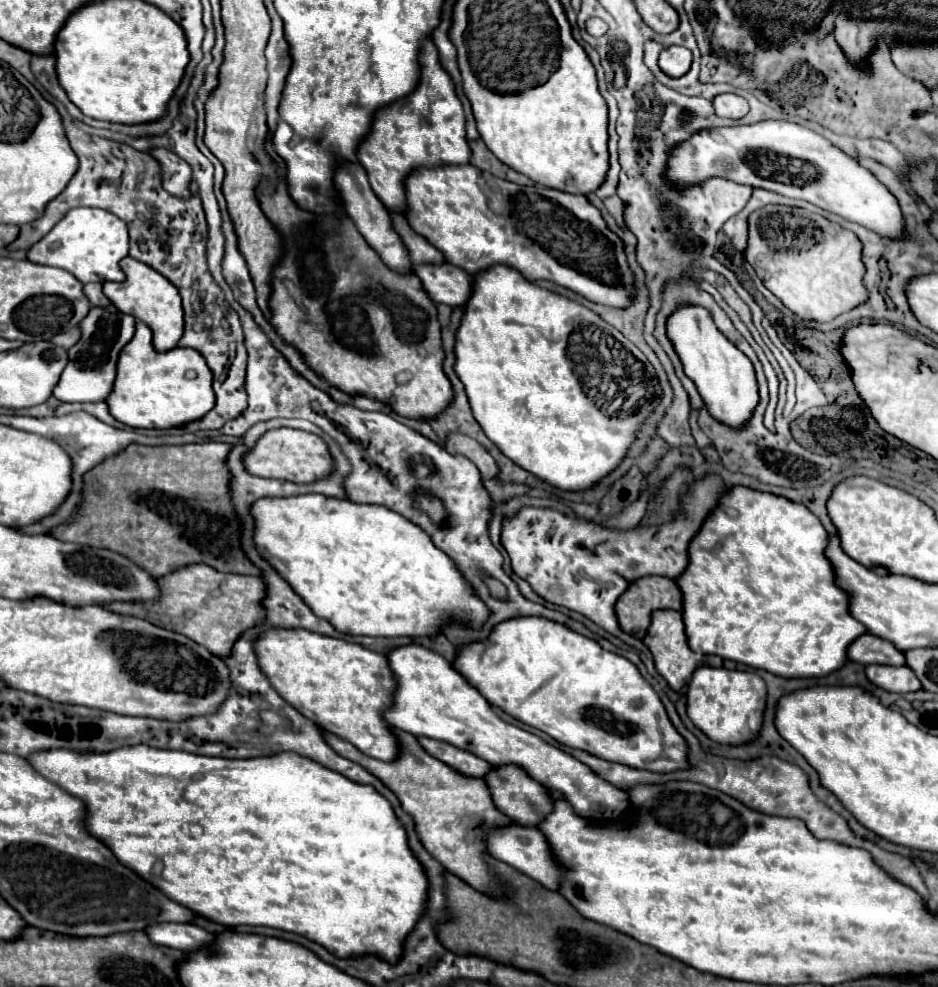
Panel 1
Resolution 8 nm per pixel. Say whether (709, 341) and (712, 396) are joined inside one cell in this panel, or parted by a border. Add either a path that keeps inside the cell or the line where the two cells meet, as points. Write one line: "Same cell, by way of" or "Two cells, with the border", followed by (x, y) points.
Same cell, by way of (716, 369)

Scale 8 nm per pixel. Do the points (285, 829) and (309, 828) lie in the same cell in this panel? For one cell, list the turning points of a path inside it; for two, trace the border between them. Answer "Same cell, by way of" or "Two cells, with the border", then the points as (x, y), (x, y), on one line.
Same cell, by way of (297, 825)

